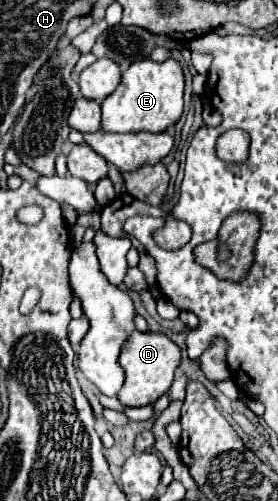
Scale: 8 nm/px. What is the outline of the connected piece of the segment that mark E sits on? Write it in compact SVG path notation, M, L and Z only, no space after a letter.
M151 58L135 62L123 72L117 90L101 104L101 128L105 132L165 132L177 124L183 114L183 70L169 58L159 64Z

